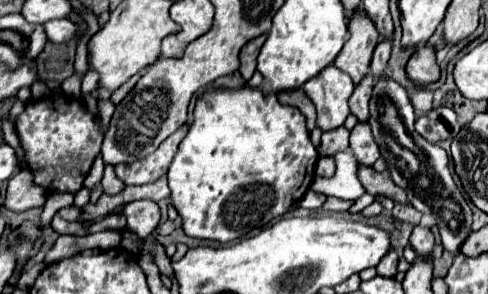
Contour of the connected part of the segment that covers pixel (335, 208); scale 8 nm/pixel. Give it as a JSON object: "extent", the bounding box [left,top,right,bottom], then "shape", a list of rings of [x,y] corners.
{"extent":[322,197,354,212],"shape":[[[328,197],[322,209],[327,212],[346,212],[353,205],[354,202],[348,200],[341,200],[339,198]]]}

